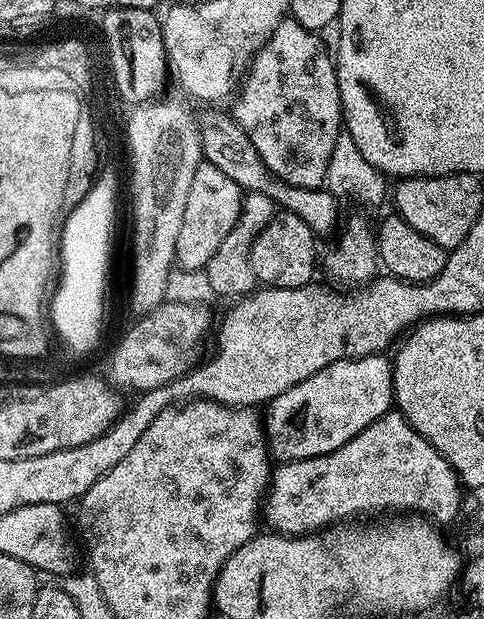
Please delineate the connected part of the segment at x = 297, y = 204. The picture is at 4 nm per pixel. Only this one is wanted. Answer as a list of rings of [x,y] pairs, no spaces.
[[[207,109],[199,115],[197,119],[197,134],[199,136],[199,146],[203,148],[203,159],[212,163],[229,181],[233,181],[239,186],[239,190],[244,193],[256,191],[265,193],[269,201],[273,201],[276,208],[293,213],[301,217],[311,228],[312,233],[322,237],[323,234],[336,228],[337,222],[337,199],[330,191],[324,188],[310,187],[290,187],[281,181],[279,177],[272,174],[270,170],[259,160],[259,154],[253,149],[253,143],[239,125],[234,121],[230,114],[221,115],[215,111],[217,109]]]

